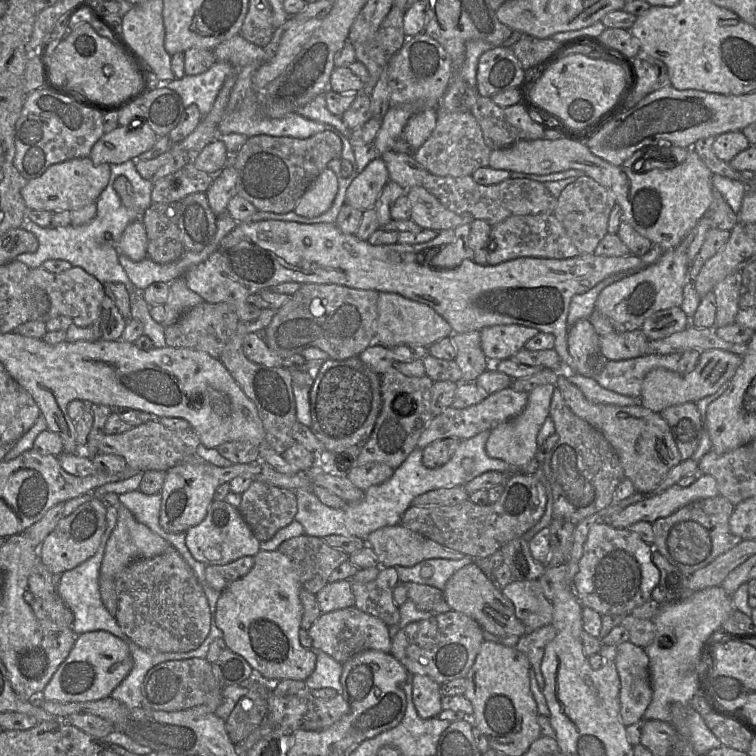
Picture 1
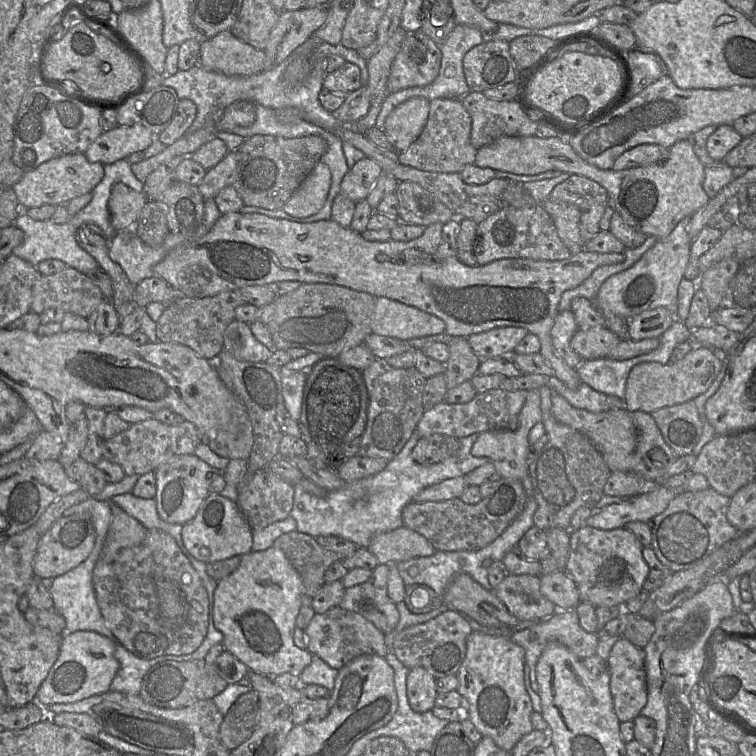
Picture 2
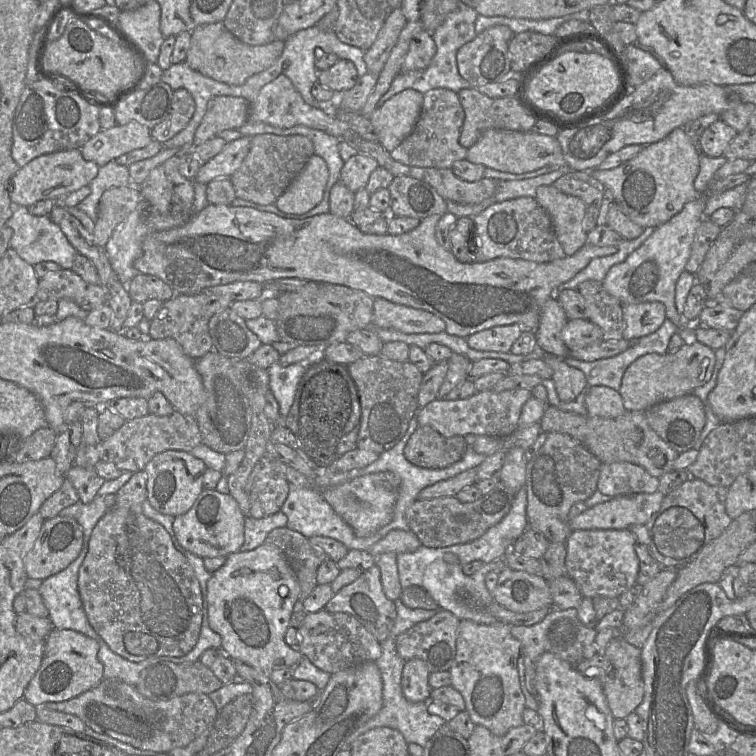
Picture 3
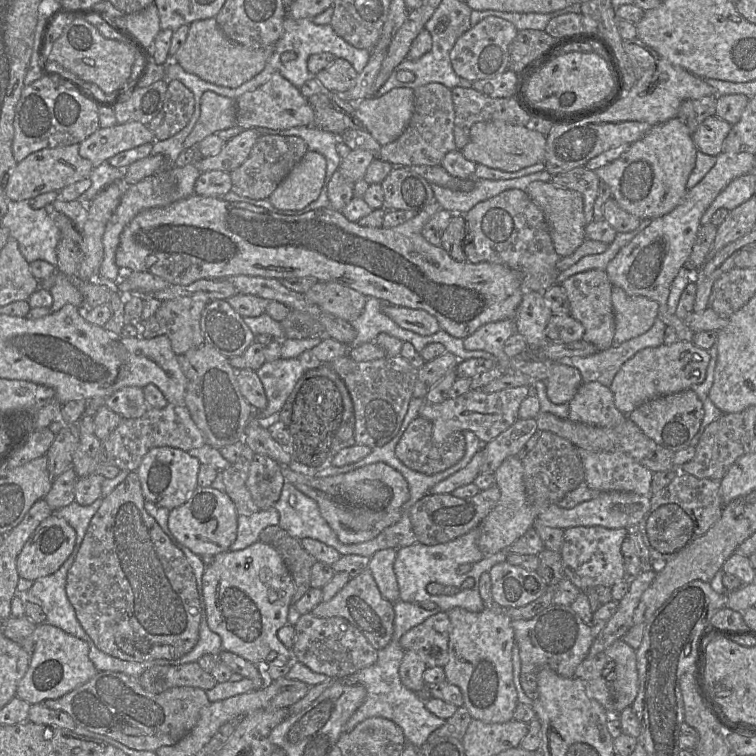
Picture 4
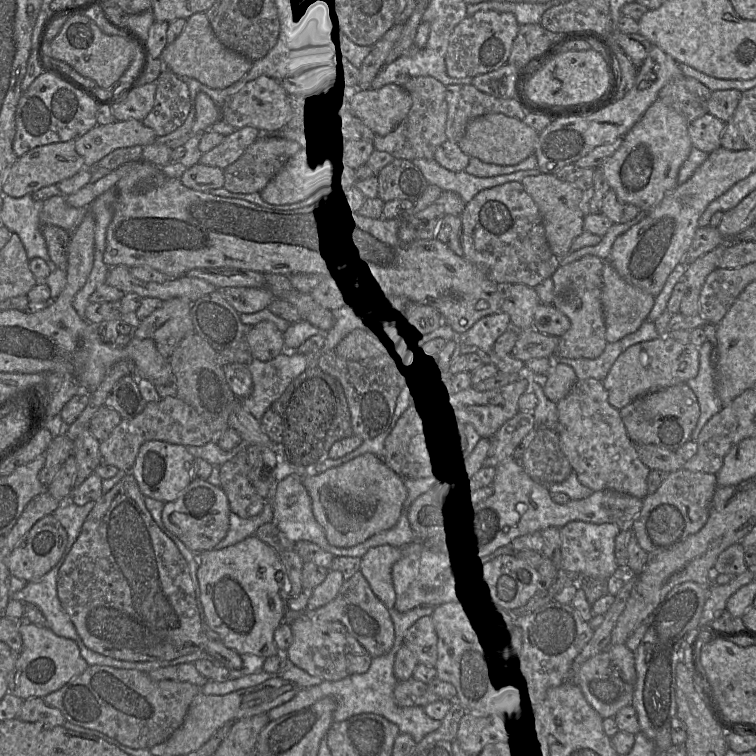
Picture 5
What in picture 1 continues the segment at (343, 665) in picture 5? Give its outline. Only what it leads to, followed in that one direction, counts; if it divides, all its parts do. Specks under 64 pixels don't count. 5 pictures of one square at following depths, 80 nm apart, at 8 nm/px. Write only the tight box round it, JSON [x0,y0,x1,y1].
[307,606,391,664]

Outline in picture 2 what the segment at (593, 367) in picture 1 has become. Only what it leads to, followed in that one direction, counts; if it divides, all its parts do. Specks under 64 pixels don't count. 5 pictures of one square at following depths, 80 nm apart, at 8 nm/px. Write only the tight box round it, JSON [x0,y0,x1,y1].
[551,310,583,369]

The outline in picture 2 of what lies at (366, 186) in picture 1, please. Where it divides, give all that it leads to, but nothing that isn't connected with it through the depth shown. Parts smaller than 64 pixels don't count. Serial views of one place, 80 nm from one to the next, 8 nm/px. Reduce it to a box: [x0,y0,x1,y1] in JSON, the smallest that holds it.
[341,157,384,203]

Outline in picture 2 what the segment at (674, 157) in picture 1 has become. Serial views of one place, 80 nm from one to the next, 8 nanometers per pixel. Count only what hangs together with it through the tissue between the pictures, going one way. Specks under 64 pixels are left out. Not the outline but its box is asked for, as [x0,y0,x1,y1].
[612,144,669,170]

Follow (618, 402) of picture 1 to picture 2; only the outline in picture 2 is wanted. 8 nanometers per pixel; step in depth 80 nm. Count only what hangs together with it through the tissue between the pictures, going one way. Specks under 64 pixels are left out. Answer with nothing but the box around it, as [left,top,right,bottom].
[548,377,611,413]

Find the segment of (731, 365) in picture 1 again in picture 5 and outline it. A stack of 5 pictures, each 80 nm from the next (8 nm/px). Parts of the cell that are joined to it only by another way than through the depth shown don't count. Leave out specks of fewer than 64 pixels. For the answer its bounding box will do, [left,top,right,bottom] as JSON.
[602,336,699,410]

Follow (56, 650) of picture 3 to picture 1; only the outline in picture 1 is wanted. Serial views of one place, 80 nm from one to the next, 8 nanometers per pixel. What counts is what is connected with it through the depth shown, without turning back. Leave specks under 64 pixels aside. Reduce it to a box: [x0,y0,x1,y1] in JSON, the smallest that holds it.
[39,631,132,702]

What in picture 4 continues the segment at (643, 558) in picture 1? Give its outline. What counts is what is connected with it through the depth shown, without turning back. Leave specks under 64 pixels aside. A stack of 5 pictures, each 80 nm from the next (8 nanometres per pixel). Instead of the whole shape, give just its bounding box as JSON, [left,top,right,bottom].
[560,526,628,592]

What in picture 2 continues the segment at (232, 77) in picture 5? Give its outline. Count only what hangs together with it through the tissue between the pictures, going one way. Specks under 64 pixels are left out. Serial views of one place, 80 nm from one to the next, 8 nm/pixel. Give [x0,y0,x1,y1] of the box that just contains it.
[200,30,265,76]

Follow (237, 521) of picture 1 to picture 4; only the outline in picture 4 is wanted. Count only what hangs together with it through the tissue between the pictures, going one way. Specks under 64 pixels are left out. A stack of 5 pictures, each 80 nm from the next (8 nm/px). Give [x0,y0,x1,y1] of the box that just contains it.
[168,487,238,556]

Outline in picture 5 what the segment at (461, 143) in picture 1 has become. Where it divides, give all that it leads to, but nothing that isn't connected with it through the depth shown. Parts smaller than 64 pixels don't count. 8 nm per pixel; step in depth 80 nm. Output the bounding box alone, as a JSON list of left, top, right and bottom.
[374,76,448,160]

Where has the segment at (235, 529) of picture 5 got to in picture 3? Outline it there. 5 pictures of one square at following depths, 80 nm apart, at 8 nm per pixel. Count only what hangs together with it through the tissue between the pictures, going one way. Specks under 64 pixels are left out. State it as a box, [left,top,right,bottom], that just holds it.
[239,511,287,552]

